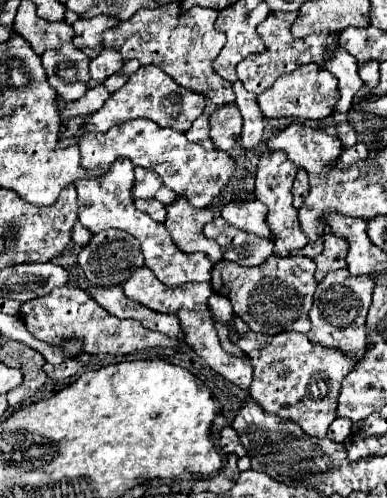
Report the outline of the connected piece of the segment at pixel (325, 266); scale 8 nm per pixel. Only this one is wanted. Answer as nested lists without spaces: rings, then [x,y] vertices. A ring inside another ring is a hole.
[[[323,235],[325,239],[325,247],[323,247],[323,253],[315,259],[317,263],[317,271],[315,271],[315,279],[321,281],[329,271],[335,271],[335,269],[345,269],[347,263],[345,263],[345,257],[347,257],[347,243],[345,239],[337,239],[335,235]]]

